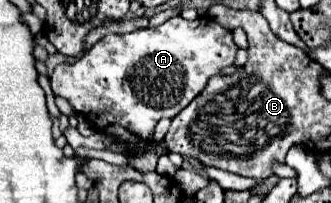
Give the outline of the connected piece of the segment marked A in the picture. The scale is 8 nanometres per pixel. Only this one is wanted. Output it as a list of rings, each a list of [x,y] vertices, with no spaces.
[[[175,16],[175,18],[167,20],[165,24],[161,24],[159,28],[143,28],[143,30],[139,30],[139,32],[129,32],[129,34],[123,34],[123,36],[105,36],[103,40],[99,40],[99,42],[95,44],[95,48],[91,48],[91,52],[85,52],[79,60],[75,60],[75,62],[71,62],[71,64],[61,64],[61,66],[57,66],[57,70],[55,70],[53,76],[51,76],[51,88],[53,88],[53,94],[55,94],[55,96],[65,98],[65,100],[73,106],[75,112],[83,114],[83,116],[91,122],[91,126],[93,126],[95,130],[99,130],[99,132],[103,132],[103,134],[107,134],[107,136],[113,136],[117,142],[123,142],[123,144],[129,144],[129,146],[135,146],[137,150],[141,150],[141,152],[131,152],[131,150],[127,152],[127,162],[129,162],[131,168],[135,168],[135,170],[139,170],[139,172],[155,172],[159,156],[153,152],[153,144],[155,144],[155,142],[153,142],[153,130],[155,130],[157,122],[159,122],[161,118],[173,118],[173,116],[177,116],[195,96],[201,94],[201,90],[205,88],[205,84],[207,84],[207,80],[209,80],[211,76],[219,74],[221,68],[233,64],[235,54],[237,54],[237,46],[235,46],[235,42],[233,42],[231,30],[219,26],[213,18],[201,16],[201,18],[193,20],[193,22],[187,22],[187,20],[183,20],[181,16]]]

